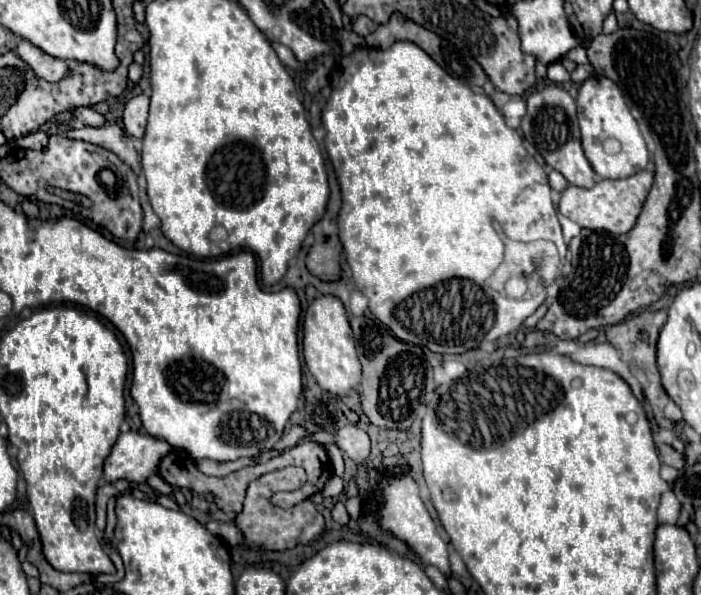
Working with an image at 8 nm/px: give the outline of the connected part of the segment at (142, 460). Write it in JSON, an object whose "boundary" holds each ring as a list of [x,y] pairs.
{"boundary":[[[129,430],[117,438],[111,454],[105,460],[105,482],[117,482],[125,478],[133,484],[143,483],[151,474],[159,472],[159,462],[169,452],[171,446],[165,440]]]}

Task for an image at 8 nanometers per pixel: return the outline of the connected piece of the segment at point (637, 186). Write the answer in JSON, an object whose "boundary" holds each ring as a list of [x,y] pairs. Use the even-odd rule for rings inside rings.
{"boundary":[[[641,170],[621,180],[599,180],[593,188],[567,186],[561,192],[559,212],[583,228],[607,230],[611,234],[625,234],[635,226],[651,184],[653,184],[653,174],[649,170]]]}

